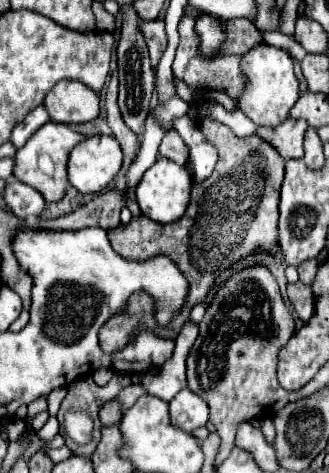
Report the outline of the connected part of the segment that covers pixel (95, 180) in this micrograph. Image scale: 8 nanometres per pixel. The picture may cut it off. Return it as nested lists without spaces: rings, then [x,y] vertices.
[[[90,136],[70,154],[68,180],[82,194],[100,194],[122,166],[122,150],[114,136]]]

